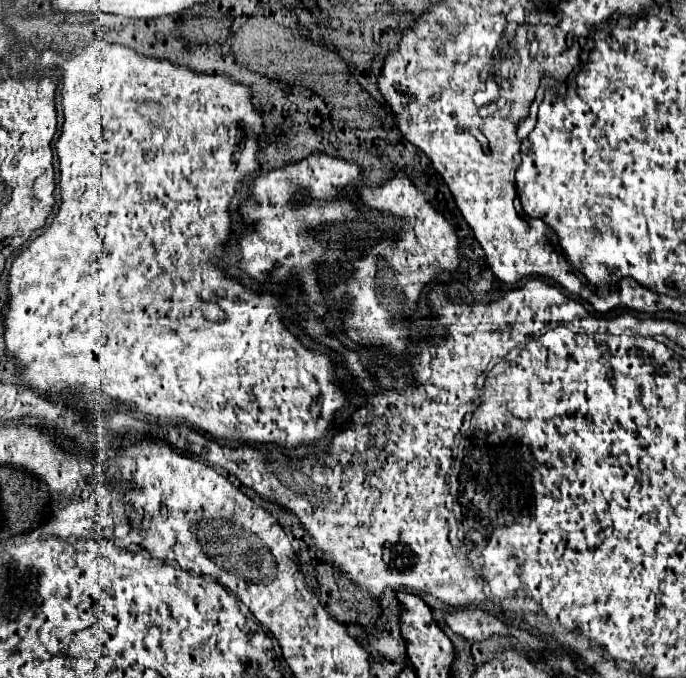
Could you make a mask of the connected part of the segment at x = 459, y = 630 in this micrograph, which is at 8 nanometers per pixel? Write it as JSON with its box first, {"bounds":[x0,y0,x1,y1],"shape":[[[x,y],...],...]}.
{"bounds":[444,610,506,642],"shape":[[[462,610],[446,614],[444,620],[456,634],[466,638],[468,642],[482,642],[498,632],[506,632],[506,628],[494,616],[482,610]]]}

